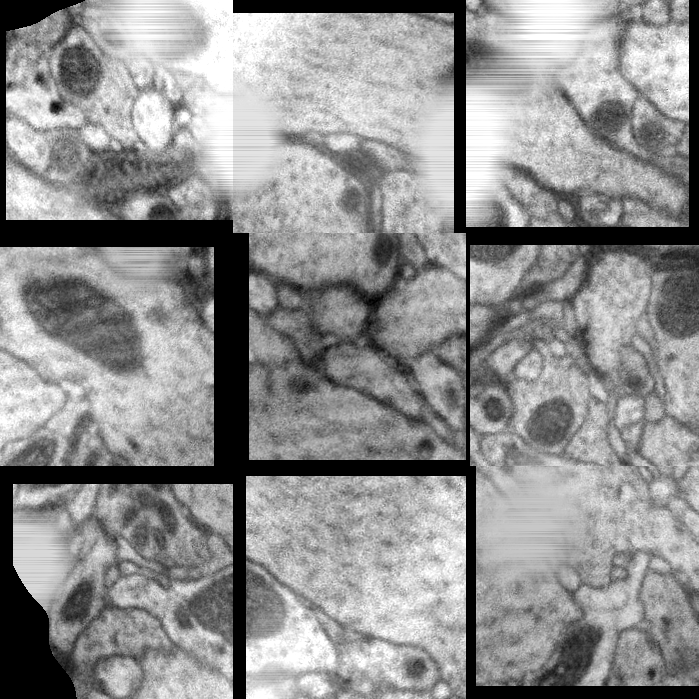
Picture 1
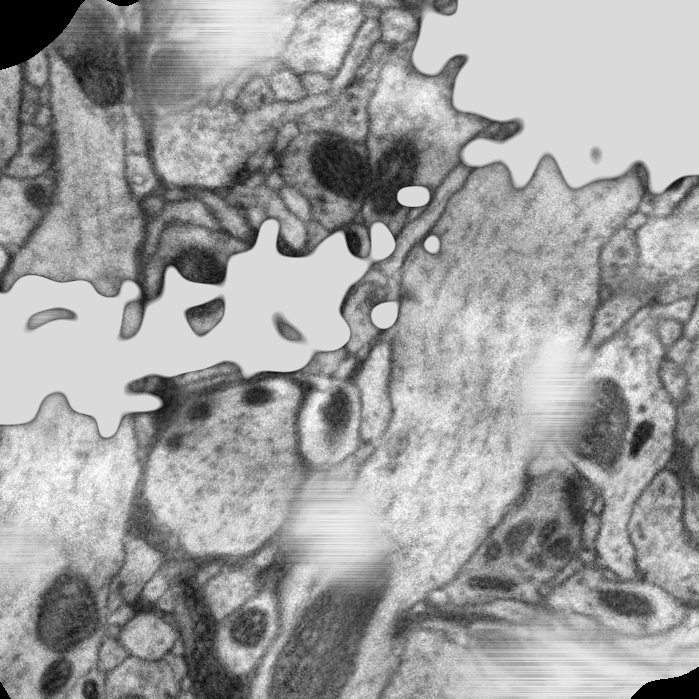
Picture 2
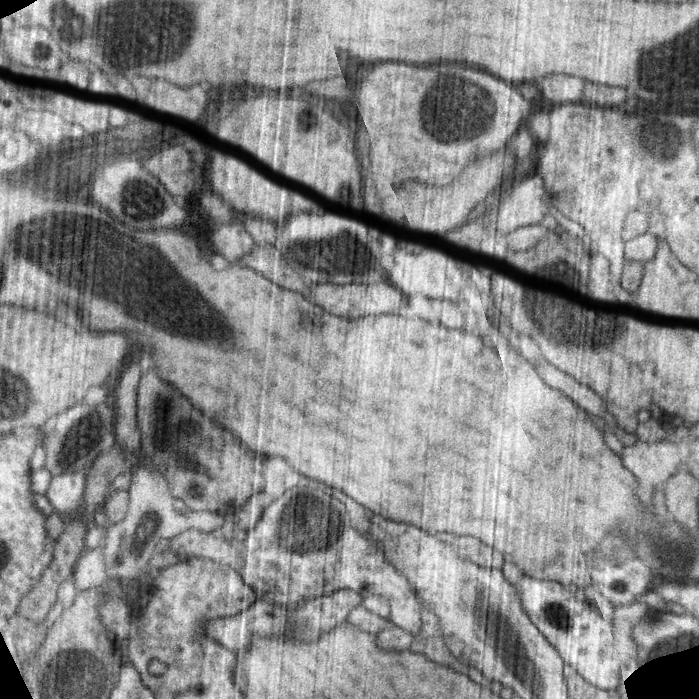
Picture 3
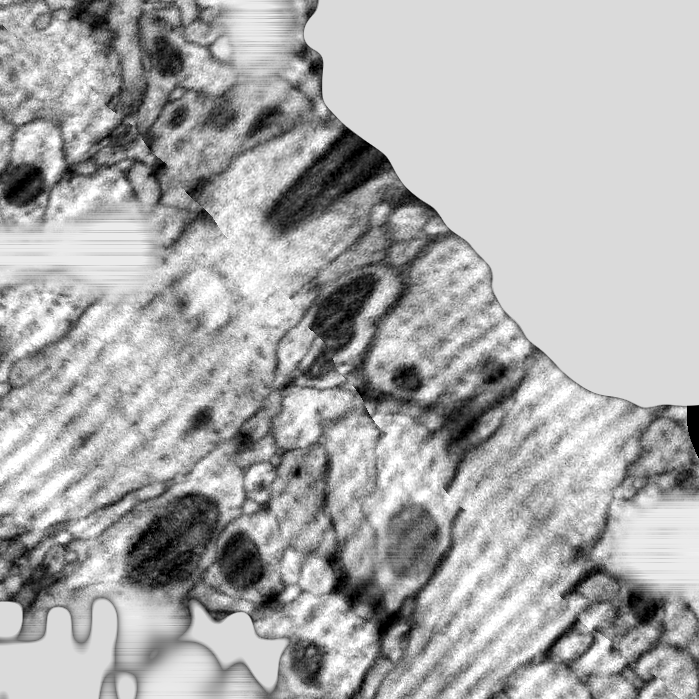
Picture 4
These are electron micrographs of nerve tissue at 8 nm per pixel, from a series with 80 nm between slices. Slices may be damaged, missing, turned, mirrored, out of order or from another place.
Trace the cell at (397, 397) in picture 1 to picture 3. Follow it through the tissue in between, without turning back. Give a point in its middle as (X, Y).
(349, 300)

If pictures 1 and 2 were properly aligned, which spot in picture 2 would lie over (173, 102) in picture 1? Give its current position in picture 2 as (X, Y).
(135, 614)

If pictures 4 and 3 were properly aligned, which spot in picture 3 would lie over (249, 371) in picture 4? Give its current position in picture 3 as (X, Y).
(391, 341)

